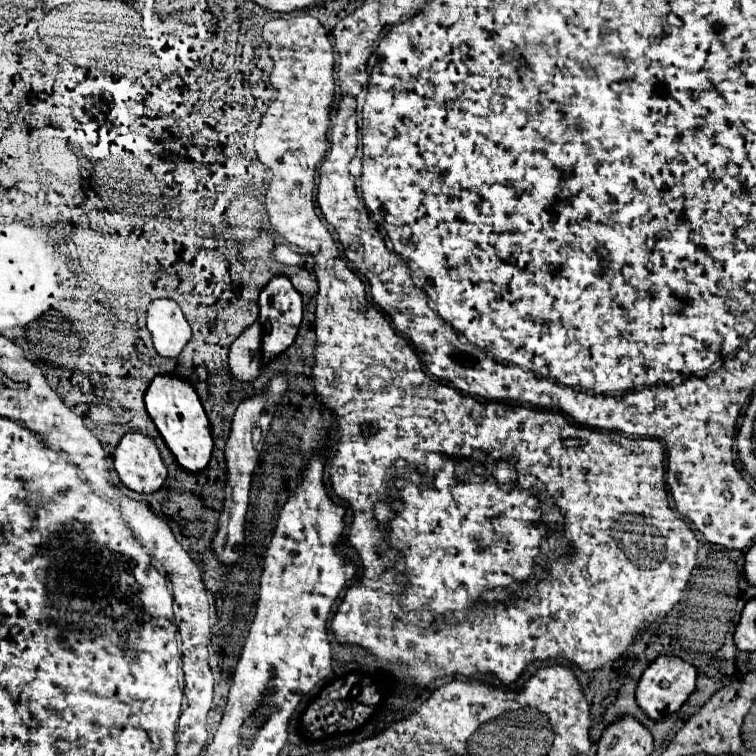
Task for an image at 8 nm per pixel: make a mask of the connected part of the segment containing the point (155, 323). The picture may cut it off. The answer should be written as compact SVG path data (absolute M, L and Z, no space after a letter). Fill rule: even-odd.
M154 299L146 311L146 325L162 357L178 357L190 341L190 325L172 299Z

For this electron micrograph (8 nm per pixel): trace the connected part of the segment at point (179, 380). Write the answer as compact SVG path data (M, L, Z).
M162 373L156 375L148 389L146 389L146 409L156 423L160 435L168 443L170 451L176 455L176 461L186 469L186 471L202 471L212 453L212 435L210 435L210 421L204 413L204 407L200 403L200 397L194 393L192 381L184 379L182 375L176 373Z

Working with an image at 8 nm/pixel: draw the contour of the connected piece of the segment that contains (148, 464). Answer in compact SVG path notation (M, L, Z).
M136 431L124 433L114 451L114 469L120 481L138 493L154 493L166 481L166 465L152 437Z

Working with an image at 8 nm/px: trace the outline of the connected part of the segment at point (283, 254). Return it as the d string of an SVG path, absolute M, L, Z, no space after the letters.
M278 245L272 255L276 261L280 261L284 265L302 265L304 263L304 257L300 253L296 253L294 249L290 249L288 245Z

